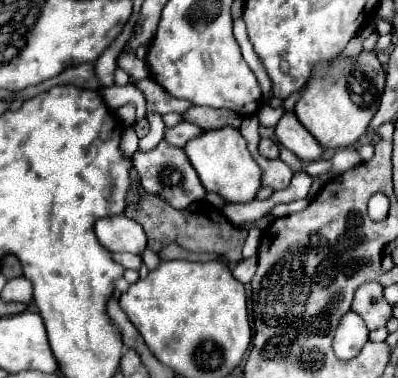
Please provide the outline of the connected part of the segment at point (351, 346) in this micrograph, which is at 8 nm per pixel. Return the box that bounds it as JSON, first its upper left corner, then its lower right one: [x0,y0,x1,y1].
[333,309,369,359]

